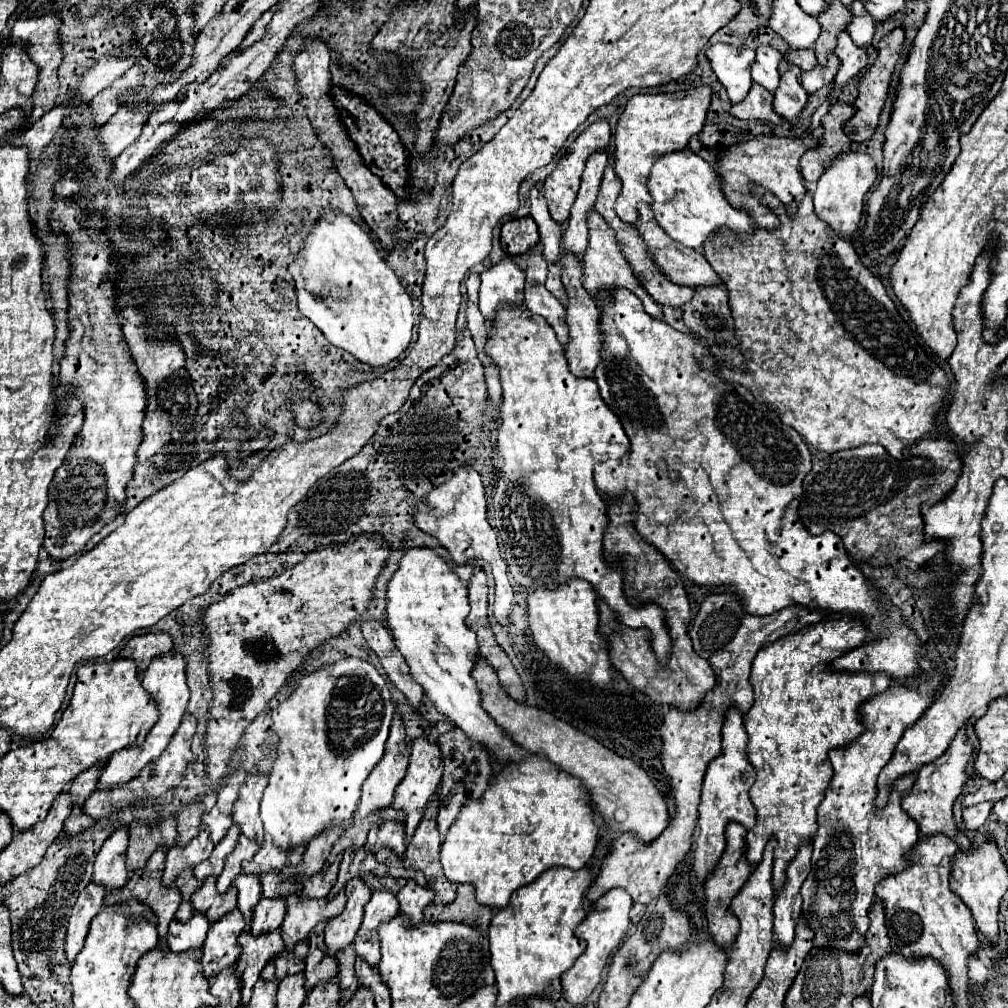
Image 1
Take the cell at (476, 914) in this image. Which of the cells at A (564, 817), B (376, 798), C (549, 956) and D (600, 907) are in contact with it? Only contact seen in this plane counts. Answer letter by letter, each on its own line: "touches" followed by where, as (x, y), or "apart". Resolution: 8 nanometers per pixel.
A: touches (475, 895)
B: apart
C: touches (489, 923)
D: apart

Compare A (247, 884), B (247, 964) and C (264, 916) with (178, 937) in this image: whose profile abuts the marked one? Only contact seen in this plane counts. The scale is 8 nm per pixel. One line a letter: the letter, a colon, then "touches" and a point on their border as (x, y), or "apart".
A: apart
B: apart
C: apart

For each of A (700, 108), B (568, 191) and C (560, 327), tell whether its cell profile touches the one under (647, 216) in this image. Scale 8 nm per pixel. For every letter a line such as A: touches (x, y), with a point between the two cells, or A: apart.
A: touches (638, 210)
B: apart
C: apart

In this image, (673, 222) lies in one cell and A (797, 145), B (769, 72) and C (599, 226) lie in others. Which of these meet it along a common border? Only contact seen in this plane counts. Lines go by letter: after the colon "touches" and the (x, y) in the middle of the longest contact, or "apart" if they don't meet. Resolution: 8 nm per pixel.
A: touches (729, 198)
B: apart
C: apart

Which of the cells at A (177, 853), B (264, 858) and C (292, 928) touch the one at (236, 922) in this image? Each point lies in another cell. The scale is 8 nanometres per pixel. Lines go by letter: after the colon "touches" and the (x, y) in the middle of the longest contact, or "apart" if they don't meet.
A: apart
B: apart
C: apart

